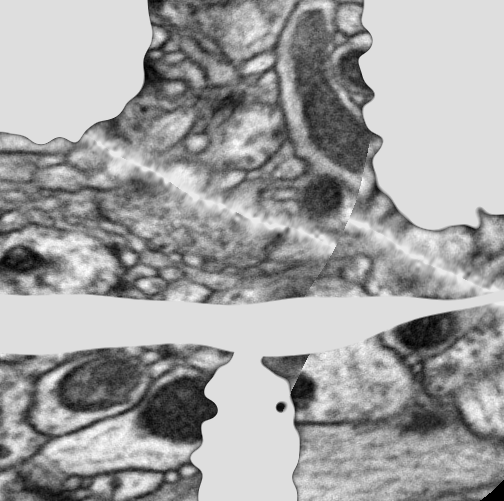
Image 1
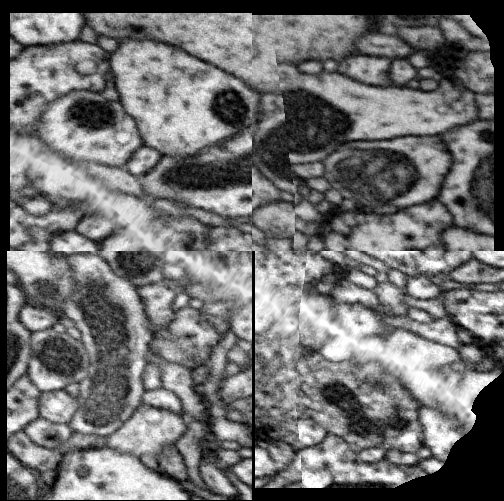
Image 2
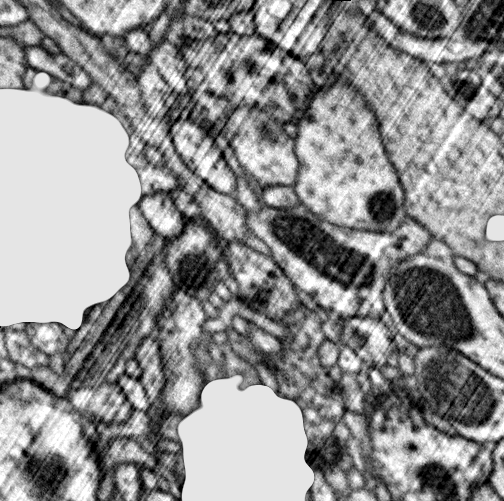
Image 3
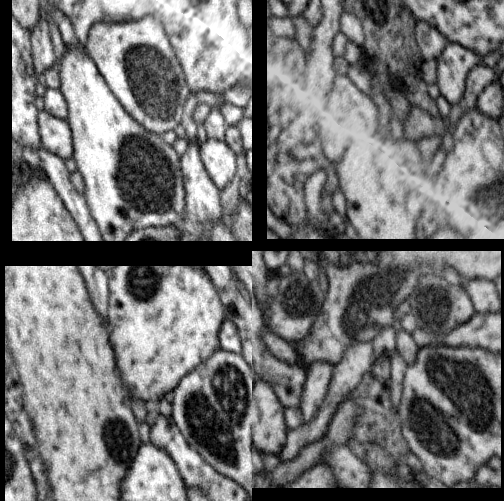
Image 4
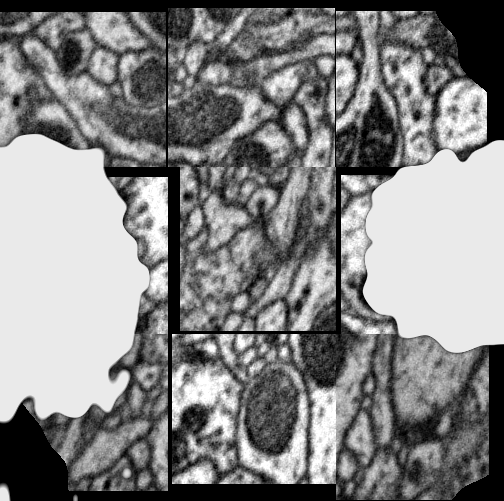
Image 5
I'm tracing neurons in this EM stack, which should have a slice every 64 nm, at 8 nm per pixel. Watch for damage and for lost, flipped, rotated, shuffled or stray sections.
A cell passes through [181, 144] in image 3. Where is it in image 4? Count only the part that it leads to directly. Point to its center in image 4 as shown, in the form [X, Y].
[267, 431]

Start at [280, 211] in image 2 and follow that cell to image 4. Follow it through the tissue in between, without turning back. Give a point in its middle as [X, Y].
[219, 159]

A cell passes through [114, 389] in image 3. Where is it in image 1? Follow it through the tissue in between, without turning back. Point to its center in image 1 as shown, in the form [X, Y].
[254, 25]

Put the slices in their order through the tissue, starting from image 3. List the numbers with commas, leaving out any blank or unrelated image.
3, 2, 1, 5, 4

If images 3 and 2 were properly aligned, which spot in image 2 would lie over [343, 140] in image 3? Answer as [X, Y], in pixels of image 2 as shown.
[157, 73]

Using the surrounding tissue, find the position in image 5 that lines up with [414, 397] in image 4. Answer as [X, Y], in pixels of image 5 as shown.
[218, 15]

